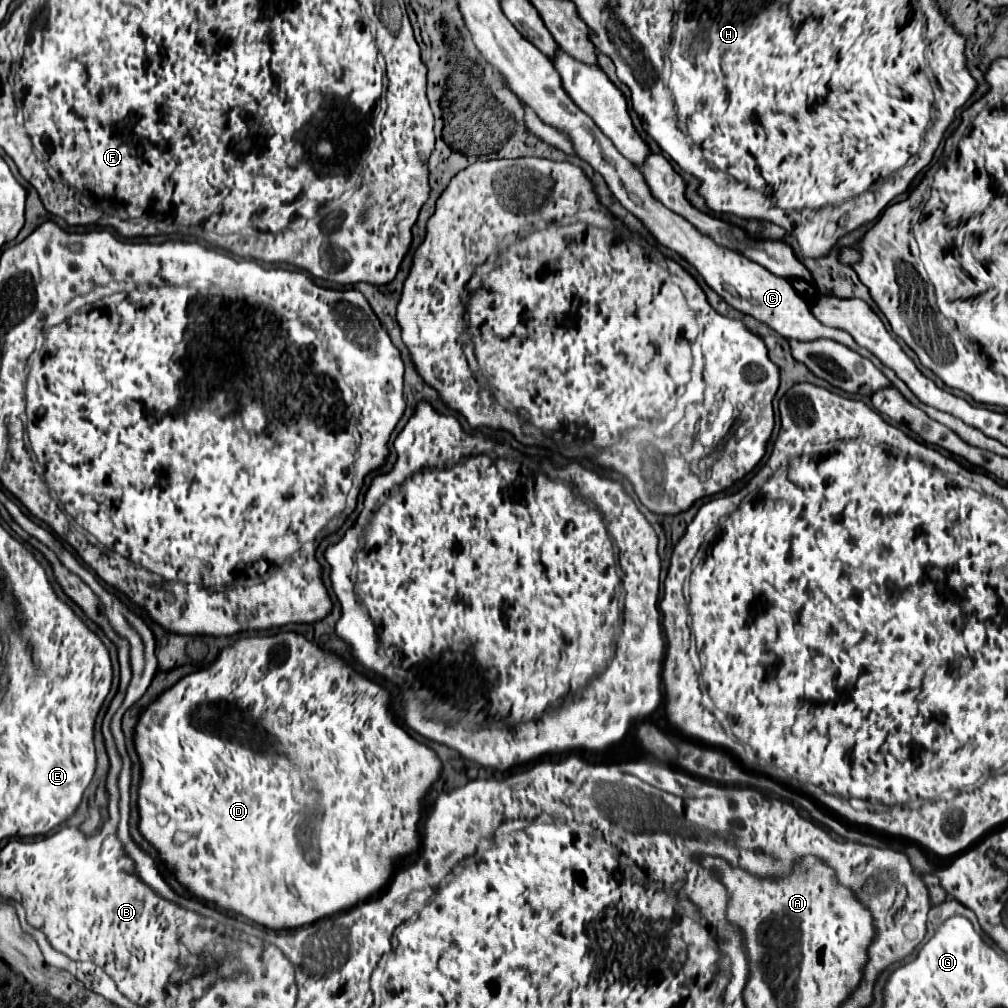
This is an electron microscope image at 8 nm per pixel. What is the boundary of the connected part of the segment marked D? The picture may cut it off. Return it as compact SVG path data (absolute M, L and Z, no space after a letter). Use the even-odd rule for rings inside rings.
M296 632L240 638L232 646L224 648L213 663L197 666L198 670L182 676L172 688L164 690L140 714L134 726L134 748L140 760L142 774L138 786L138 832L158 852L162 864L196 898L214 902L218 908L236 912L248 918L250 922L270 930L292 930L308 926L316 920L348 910L378 894L392 876L394 862L406 856L406 850L412 854L416 852L416 848L420 848L418 820L422 798L442 772L442 762L438 760L436 752L416 742L404 728L394 722L388 710L388 690L358 674L340 656L322 650L320 646L308 642L302 634ZM178 834L186 834L188 838L176 844L174 838Z

